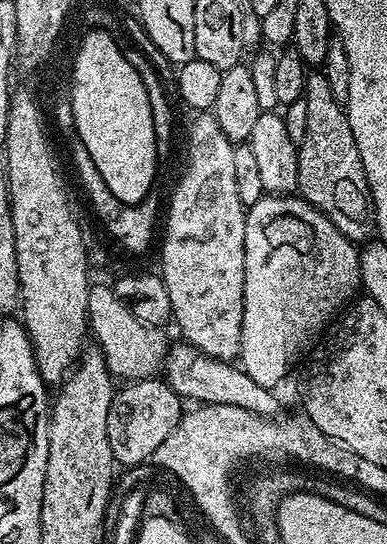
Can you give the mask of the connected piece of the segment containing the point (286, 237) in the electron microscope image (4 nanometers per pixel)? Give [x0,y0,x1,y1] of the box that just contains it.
[238,193,361,388]

